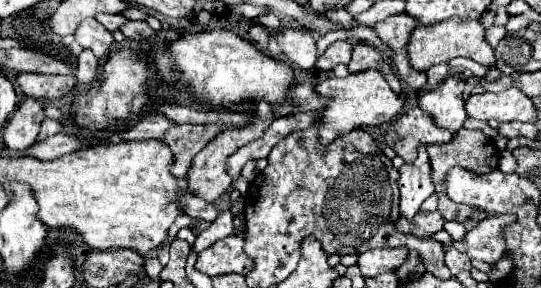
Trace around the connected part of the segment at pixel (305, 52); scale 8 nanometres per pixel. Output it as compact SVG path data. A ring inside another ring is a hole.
M287 27L277 33L277 41L281 51L295 67L311 69L315 65L319 53L317 53L317 39L311 33Z

